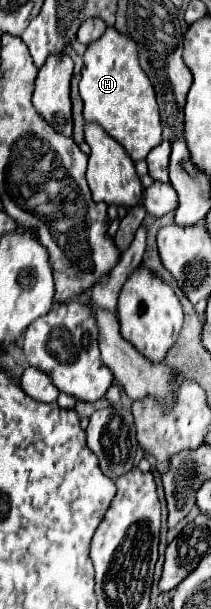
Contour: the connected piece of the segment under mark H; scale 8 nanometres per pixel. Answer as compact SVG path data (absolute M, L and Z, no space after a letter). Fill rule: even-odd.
M107 27L99 41L87 45L85 65L81 71L79 93L85 103L83 115L87 121L99 123L115 141L119 141L133 161L141 161L157 147L161 139L161 117L157 111L155 91L147 75L139 67L139 53L131 37Z

